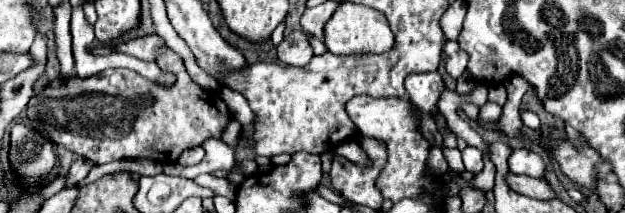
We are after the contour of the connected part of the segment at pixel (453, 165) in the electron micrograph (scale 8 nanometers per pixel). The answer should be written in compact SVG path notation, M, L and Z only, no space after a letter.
M442 147L442 151L444 151L444 157L446 157L450 169L454 169L456 173L464 173L466 171L464 165L462 165L462 157L460 157L460 151L458 149L444 149Z

